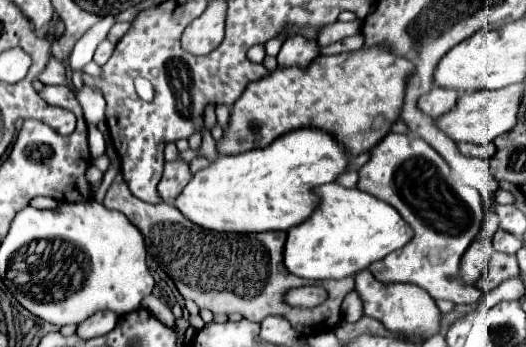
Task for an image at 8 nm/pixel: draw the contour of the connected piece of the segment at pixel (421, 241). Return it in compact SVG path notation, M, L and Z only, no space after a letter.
M389 133L379 145L371 149L371 159L359 167L359 185L357 189L363 189L389 205L393 205L401 217L413 227L415 237L411 243L407 243L403 249L393 251L379 263L371 263L371 273L383 281L383 283L413 283L425 289L433 299L449 299L455 305L457 303L479 303L479 299L485 295L485 291L479 291L479 287L465 287L459 281L459 261L465 253L465 249L471 245L471 241L477 237L477 233L483 227L485 219L485 205L483 197L479 195L477 189L459 183L447 161L433 149L429 147L421 137L413 139L413 135L399 135L399 133Z

